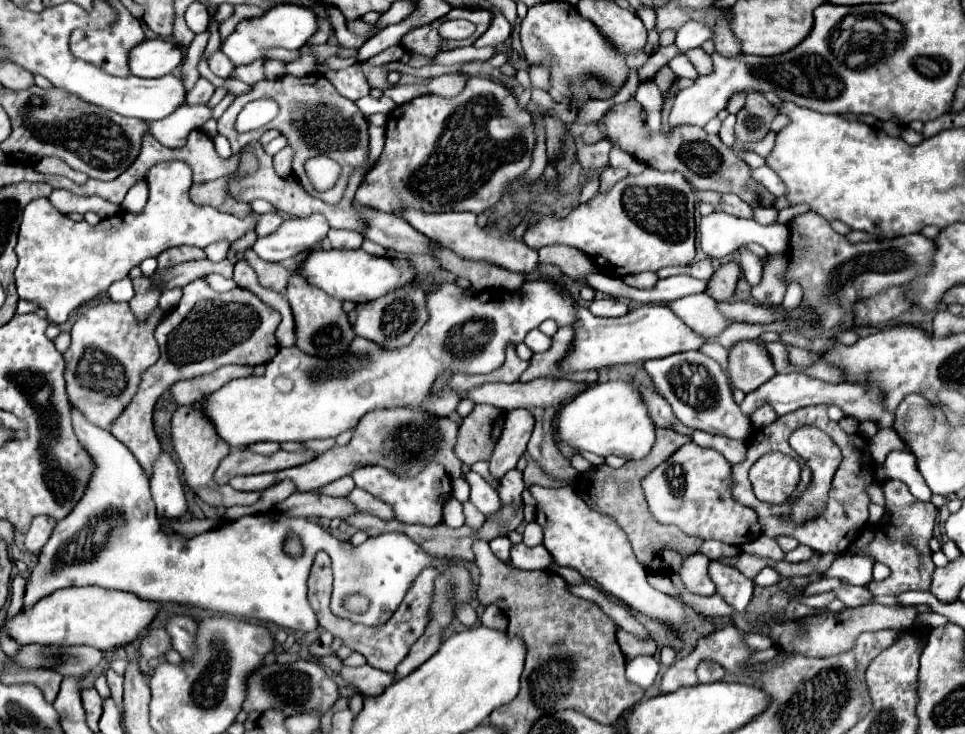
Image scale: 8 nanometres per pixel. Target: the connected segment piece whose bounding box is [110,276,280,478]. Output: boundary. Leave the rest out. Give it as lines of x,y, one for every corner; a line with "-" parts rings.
196,278
182,288
182,298
172,308
164,322
156,326
156,342
160,346
160,360
148,368
140,380
136,396
130,400
128,408
112,422
112,436
118,438
144,466
146,476
152,476
152,464
160,456
160,442
156,440
152,426
152,410
156,400
178,380
192,380
218,370
228,364
260,366
268,364
278,352
274,332
280,324
280,314
268,308
256,294
234,288
230,292
214,292
206,278

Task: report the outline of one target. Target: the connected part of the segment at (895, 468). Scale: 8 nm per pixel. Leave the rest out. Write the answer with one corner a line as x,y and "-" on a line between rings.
890,452
888,454
886,462
874,472
876,482
884,482
886,478
902,480
918,500
930,502
932,492
926,486
924,478
920,476
920,470
916,468
916,458
910,452

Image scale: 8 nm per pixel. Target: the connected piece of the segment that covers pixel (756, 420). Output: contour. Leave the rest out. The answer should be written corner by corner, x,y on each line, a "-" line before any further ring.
768,404
760,406
760,408
751,415
751,421
755,428
764,428
764,426
772,424
776,418
778,418
778,414
776,414
774,408
768,406

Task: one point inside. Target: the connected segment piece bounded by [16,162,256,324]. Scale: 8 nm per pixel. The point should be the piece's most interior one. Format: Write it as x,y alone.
61,264

